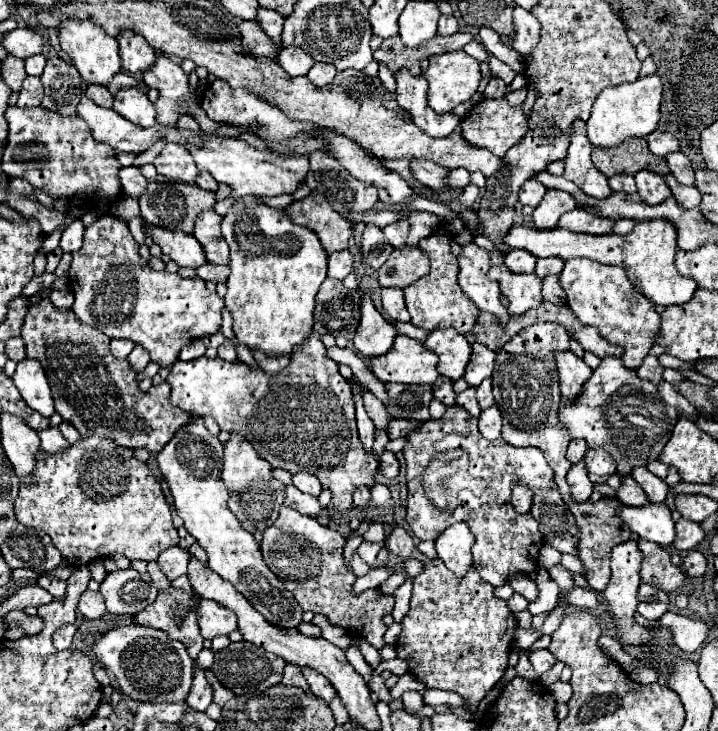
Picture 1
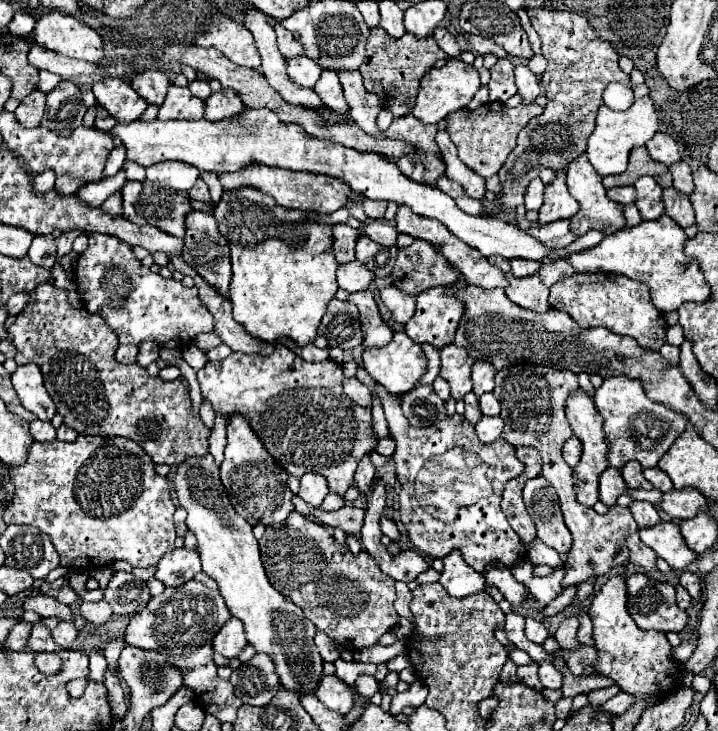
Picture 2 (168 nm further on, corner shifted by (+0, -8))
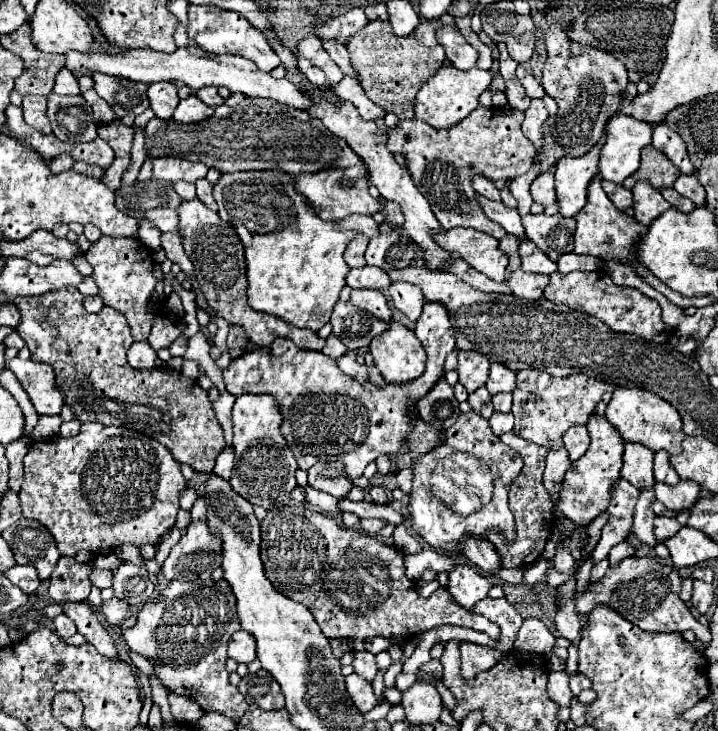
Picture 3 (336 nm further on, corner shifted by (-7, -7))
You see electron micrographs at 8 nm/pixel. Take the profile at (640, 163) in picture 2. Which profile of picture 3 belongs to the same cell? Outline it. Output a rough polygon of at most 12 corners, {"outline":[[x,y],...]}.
{"outline":[[653,145],[641,151],[641,167],[623,181],[633,189],[647,179],[673,187],[679,169]]}

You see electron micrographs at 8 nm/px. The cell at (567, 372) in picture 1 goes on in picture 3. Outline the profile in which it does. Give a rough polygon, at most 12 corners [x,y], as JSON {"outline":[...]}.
{"outline":[[607,417],[587,421],[591,445],[563,479],[561,513],[575,525],[607,509],[623,439]]}

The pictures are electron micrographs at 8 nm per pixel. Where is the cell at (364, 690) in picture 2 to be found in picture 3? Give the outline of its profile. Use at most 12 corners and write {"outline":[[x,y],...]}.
{"outline":[[355,651],[355,673],[369,683],[377,675],[375,655]]}

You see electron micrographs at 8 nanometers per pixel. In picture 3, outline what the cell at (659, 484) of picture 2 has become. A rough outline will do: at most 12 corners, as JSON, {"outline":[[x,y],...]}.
{"outline":[[667,451],[655,453],[655,481],[679,483],[679,475],[669,465]]}

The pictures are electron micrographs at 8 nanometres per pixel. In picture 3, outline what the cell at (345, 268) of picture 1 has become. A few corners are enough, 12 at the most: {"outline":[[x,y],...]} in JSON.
{"outline":[[365,265],[349,271],[351,289],[387,291],[391,279],[383,269]]}

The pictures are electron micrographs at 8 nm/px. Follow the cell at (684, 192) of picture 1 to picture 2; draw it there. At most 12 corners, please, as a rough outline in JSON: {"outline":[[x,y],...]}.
{"outline":[[676,188],[662,192],[666,214],[682,228],[694,226],[694,208]]}

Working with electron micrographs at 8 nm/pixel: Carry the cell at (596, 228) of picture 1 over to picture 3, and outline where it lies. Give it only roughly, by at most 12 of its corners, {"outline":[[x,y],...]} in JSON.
{"outline":[[525,215],[525,237],[551,261],[573,251],[575,219]]}

